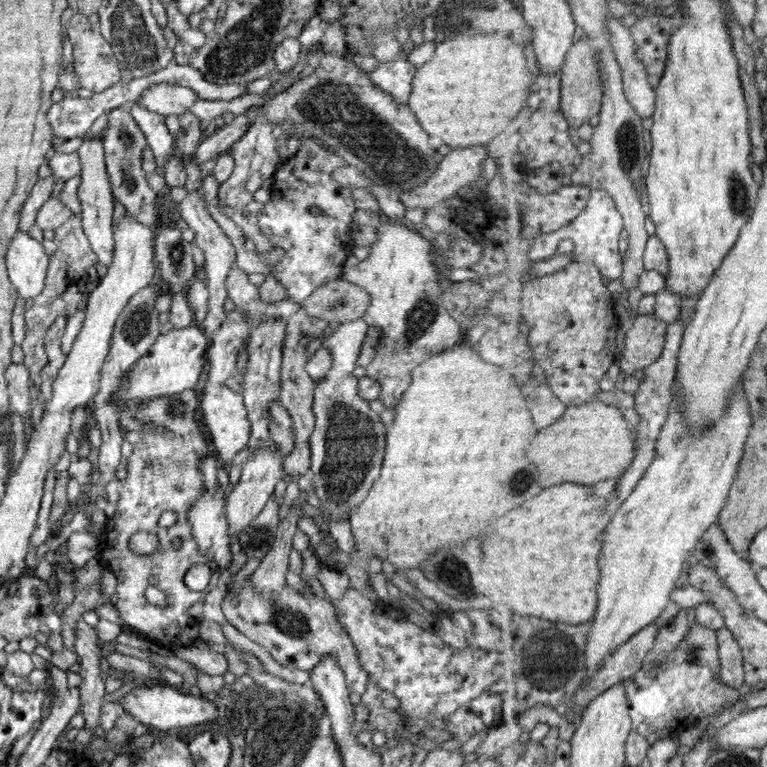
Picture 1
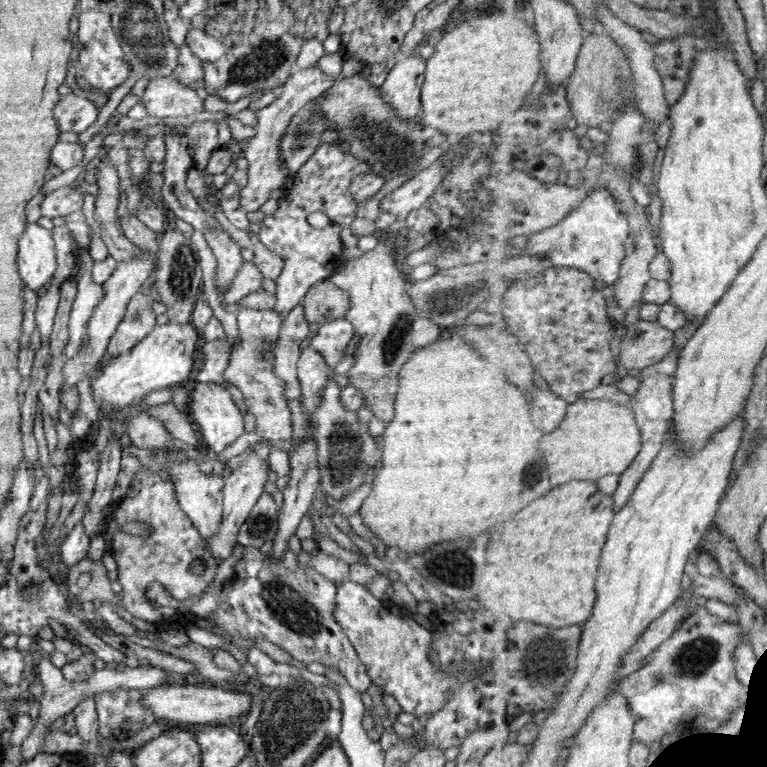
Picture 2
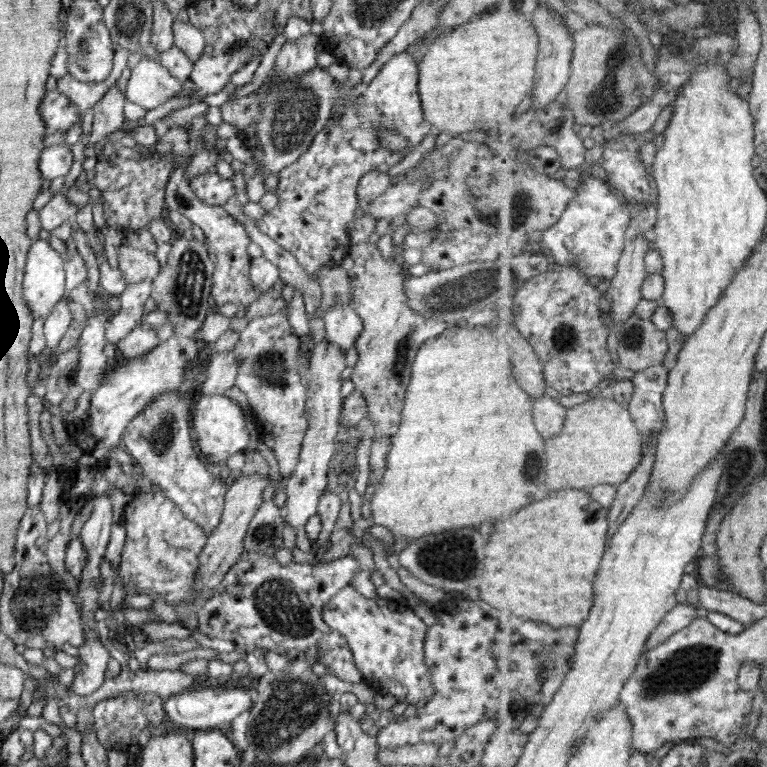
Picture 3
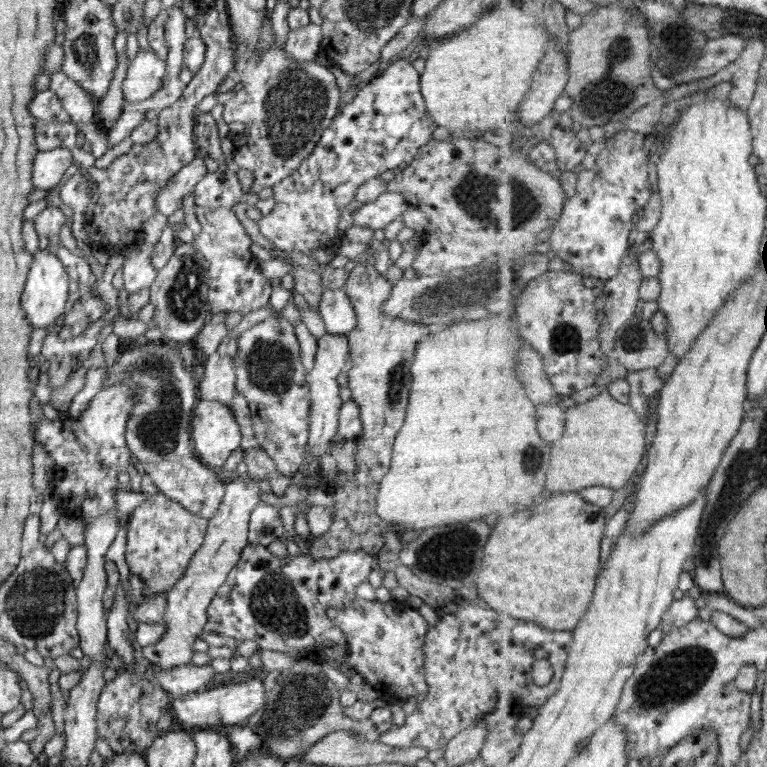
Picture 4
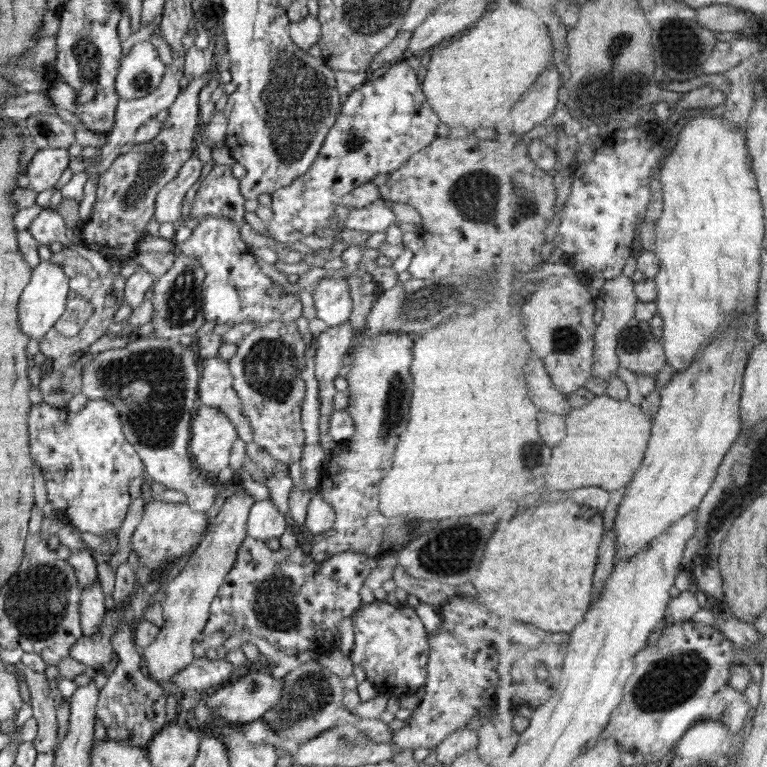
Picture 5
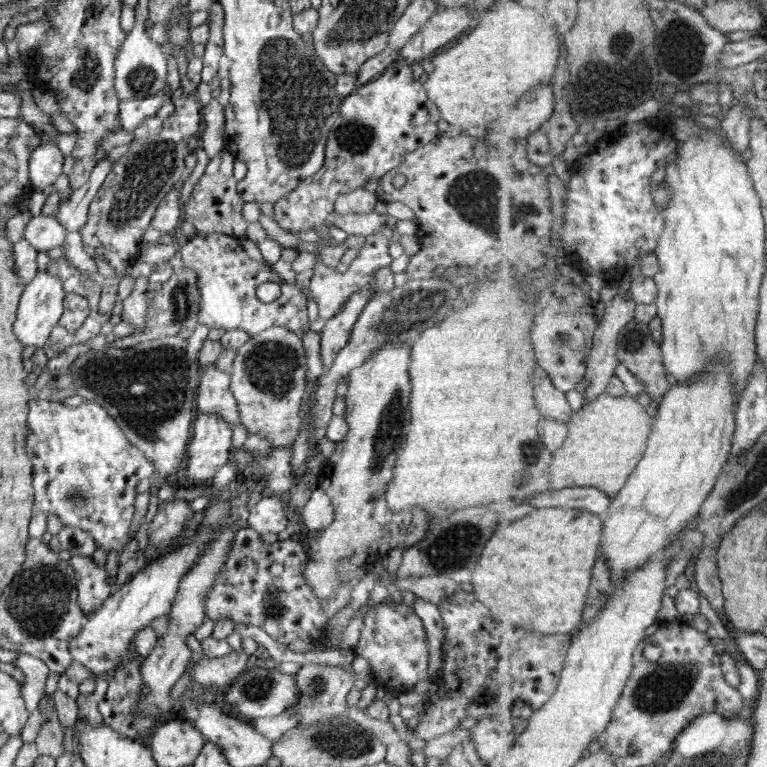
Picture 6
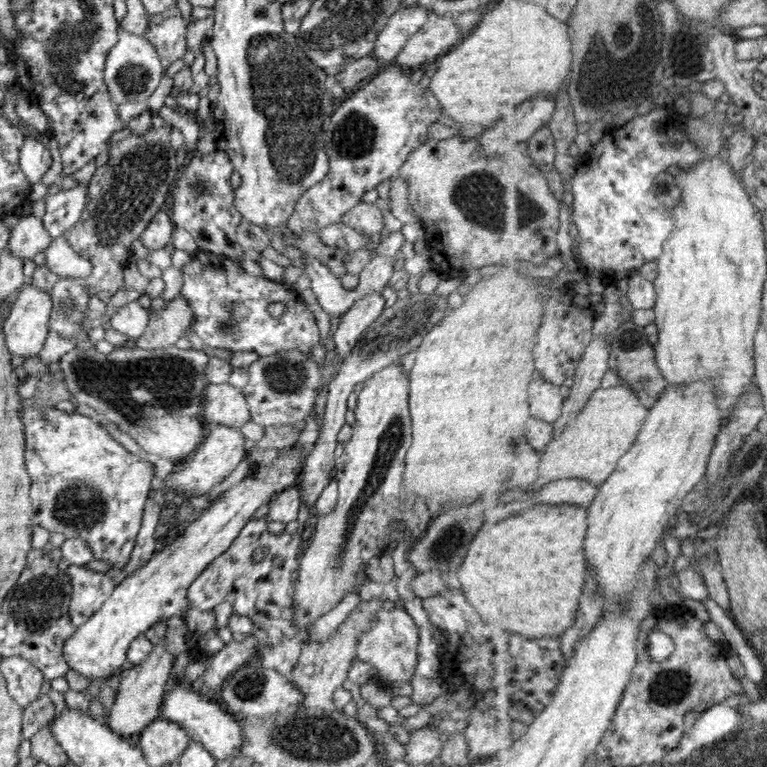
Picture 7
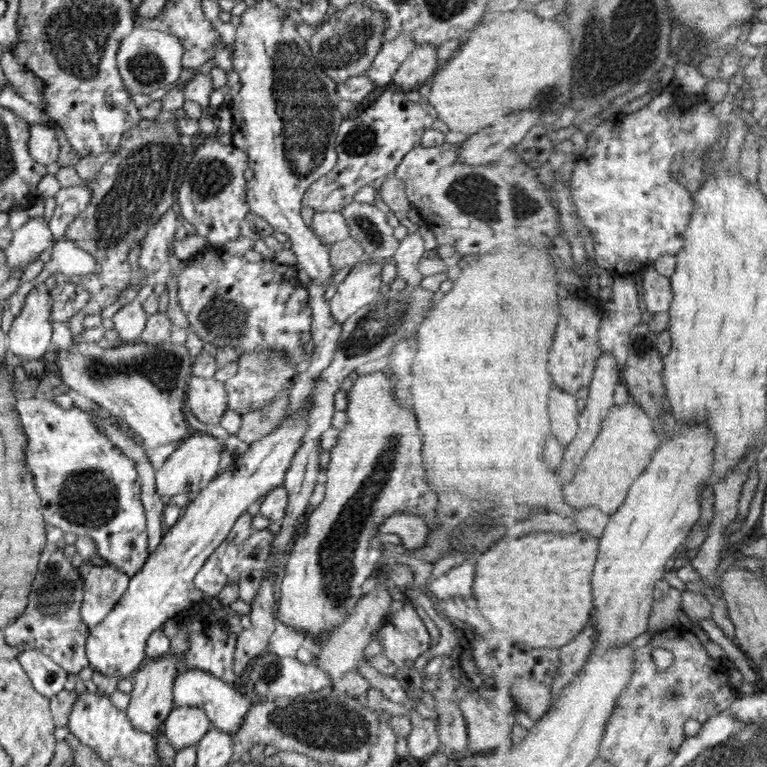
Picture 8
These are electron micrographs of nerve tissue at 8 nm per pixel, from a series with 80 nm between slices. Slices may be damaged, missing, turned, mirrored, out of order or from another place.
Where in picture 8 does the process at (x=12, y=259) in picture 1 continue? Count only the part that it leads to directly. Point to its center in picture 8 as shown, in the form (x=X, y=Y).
(x=31, y=337)

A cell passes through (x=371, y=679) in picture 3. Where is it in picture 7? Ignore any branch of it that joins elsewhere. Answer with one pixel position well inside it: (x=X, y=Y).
(x=392, y=643)

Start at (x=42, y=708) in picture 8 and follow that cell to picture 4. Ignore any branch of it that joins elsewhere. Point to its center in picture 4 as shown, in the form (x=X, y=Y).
(x=2, y=688)

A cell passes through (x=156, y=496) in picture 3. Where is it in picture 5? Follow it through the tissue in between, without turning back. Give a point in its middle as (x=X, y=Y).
(x=168, y=531)

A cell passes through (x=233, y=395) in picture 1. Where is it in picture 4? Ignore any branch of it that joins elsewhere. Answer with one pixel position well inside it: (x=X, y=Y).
(x=216, y=434)

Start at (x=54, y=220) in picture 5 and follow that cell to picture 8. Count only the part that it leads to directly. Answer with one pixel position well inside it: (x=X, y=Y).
(x=28, y=243)

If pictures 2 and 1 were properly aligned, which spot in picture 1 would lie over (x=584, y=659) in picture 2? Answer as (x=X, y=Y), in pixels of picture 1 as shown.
(x=585, y=658)

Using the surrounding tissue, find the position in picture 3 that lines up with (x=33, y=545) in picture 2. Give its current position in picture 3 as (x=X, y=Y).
(x=34, y=552)

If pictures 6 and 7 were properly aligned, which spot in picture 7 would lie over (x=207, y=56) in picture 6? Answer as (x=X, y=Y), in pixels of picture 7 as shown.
(x=197, y=54)

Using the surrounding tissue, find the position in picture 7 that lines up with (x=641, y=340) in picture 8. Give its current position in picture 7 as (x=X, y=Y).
(x=628, y=335)

